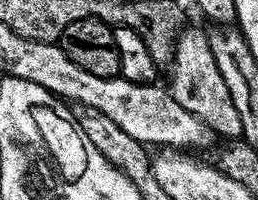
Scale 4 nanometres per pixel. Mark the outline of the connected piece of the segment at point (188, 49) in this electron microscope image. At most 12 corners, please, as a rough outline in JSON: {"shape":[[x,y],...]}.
{"shape":[[205,30],[177,32],[170,95],[215,136],[241,136],[240,113]]}

